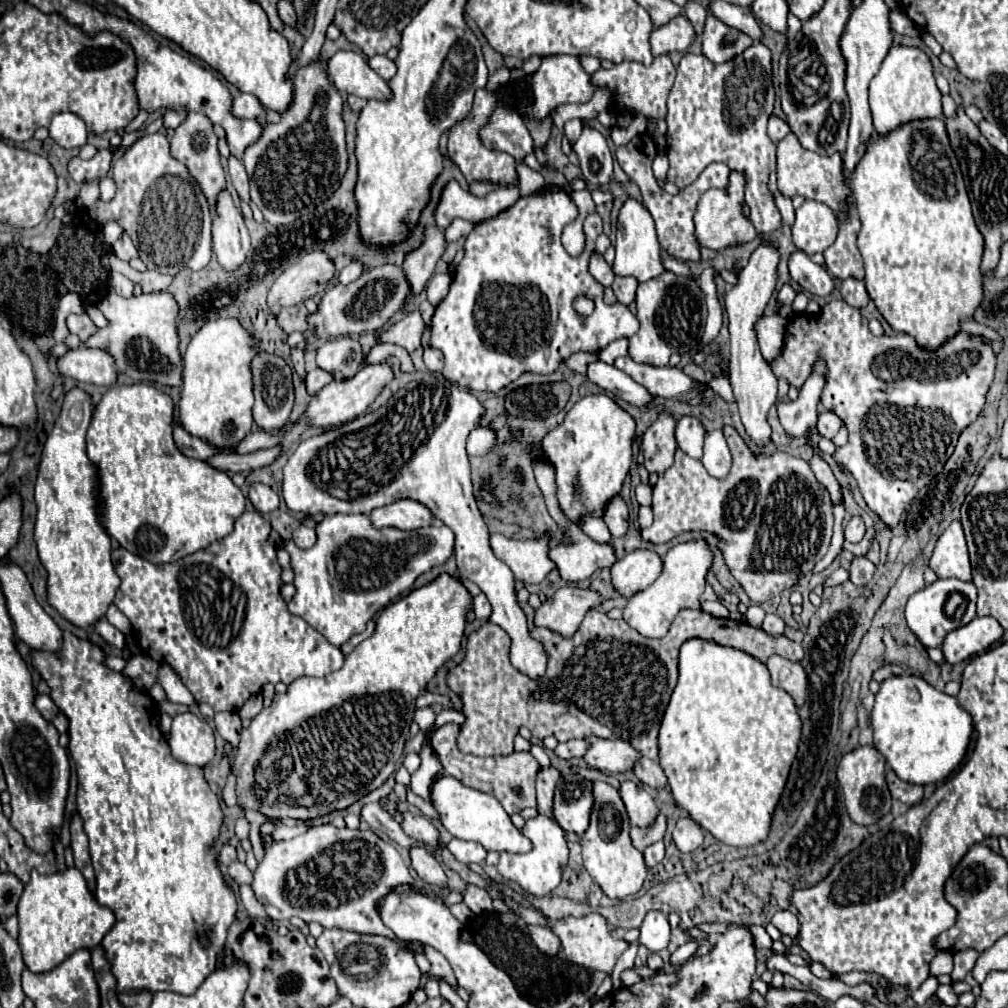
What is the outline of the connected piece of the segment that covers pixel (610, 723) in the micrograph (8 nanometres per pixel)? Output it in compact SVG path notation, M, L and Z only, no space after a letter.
M591 608L585 614L579 630L569 640L559 638L559 634L551 634L551 630L543 628L529 628L529 634L533 640L543 644L547 654L547 670L545 676L541 676L539 680L531 680L527 674L523 674L509 662L511 638L503 628L487 622L479 630L469 634L467 654L463 662L447 674L449 690L453 690L463 704L461 714L465 716L465 722L459 726L457 734L457 748L461 752L475 756L507 756L514 751L514 738L519 728L525 726L531 730L533 738L539 740L543 740L545 736L555 736L559 742L591 736L607 740L625 740L635 750L639 750L641 756L657 760L657 732L661 726L663 712L673 694L673 688L677 686L677 658L683 642L691 638L713 640L721 646L743 650L761 662L767 662L767 658L773 654L779 654L791 662L801 662L803 658L801 644L789 640L787 636L771 636L761 628L753 628L745 622L735 622L729 618L715 618L703 610L681 610L669 628L669 634L659 640L643 638L641 634L635 634L635 630L627 626L627 622L611 620L605 612L599 612L595 608Z

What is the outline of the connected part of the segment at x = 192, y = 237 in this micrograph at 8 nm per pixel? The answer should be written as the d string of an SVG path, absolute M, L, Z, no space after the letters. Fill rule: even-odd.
M147 134L139 138L115 164L113 180L117 184L111 202L95 202L89 214L107 224L115 220L133 240L139 258L149 270L177 274L183 268L203 270L211 260L211 214L199 184L181 162L169 154L165 134Z

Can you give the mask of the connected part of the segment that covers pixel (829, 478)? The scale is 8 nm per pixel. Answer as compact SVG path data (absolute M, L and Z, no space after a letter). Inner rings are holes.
M815 456L809 464L811 464L811 470L813 470L815 478L819 480L819 484L827 488L827 492L831 496L831 504L841 504L843 502L843 492L841 492L841 486L837 482L837 478L831 472L831 468L821 460L821 456Z

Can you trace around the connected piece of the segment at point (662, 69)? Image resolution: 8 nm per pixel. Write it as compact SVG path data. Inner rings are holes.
M668 55L655 57L651 66L643 66L641 62L621 62L613 66L611 70L597 70L591 74L591 82L597 88L611 90L609 104L613 110L631 112L631 114L643 114L645 118L665 118L667 114L667 94L671 90L671 82L675 80L675 66Z

